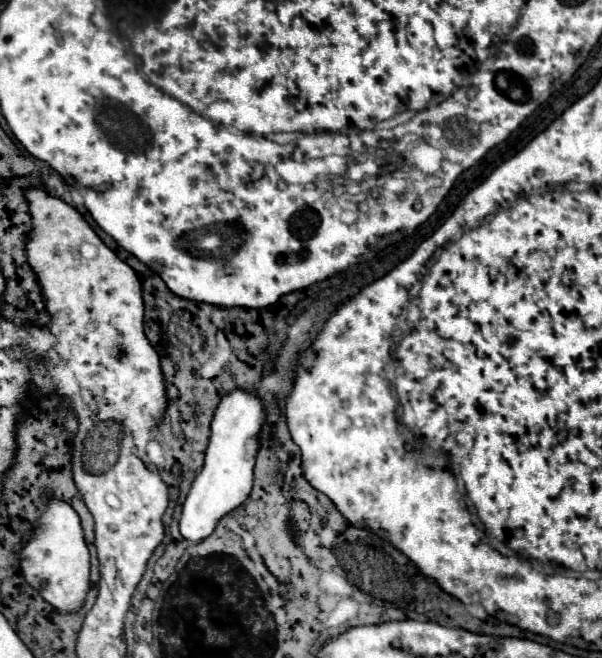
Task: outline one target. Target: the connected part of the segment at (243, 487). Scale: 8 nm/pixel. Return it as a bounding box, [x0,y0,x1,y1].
[180,388,264,544]

